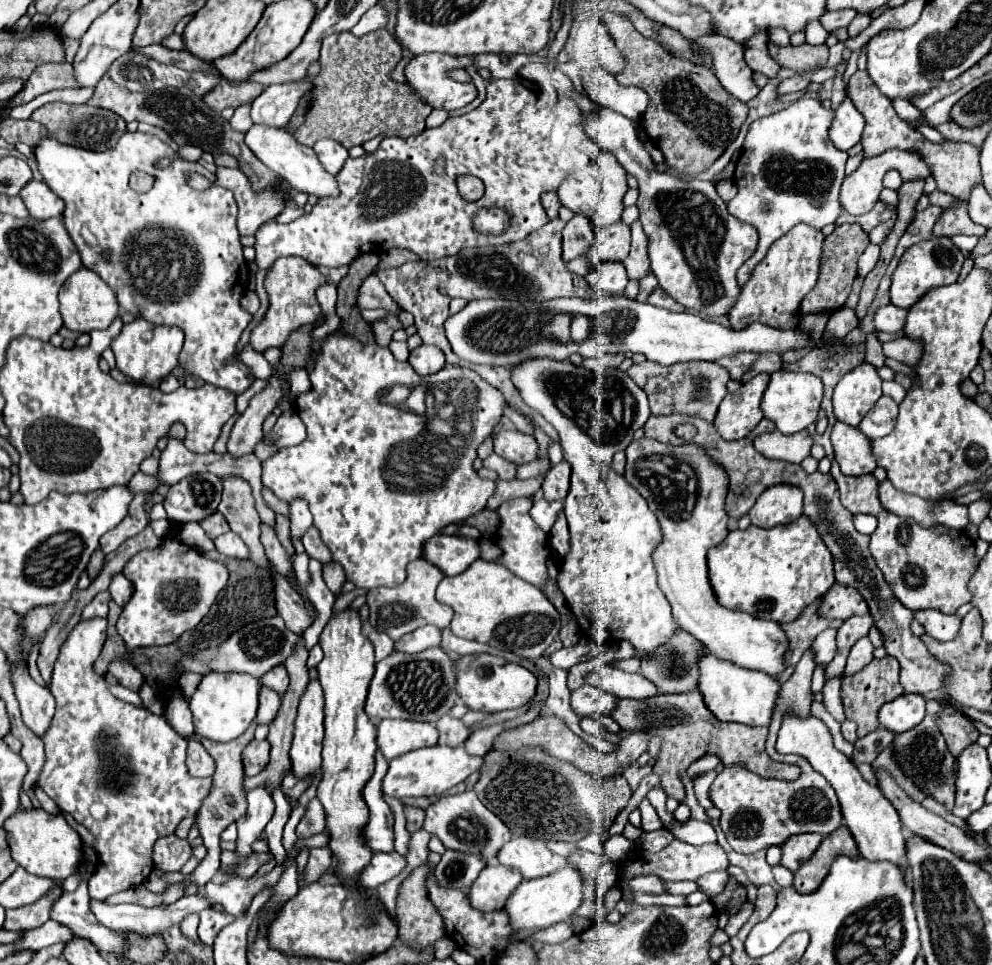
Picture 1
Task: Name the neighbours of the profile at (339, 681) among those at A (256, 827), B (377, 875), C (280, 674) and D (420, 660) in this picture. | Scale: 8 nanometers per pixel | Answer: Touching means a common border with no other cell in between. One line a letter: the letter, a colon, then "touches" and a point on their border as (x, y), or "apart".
A: apart
B: touches (360, 873)
C: apart
D: touches (366, 696)

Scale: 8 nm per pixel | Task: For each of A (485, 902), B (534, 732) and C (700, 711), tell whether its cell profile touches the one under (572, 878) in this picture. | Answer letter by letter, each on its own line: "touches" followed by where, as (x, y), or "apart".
A: touches (511, 893)
B: apart
C: apart

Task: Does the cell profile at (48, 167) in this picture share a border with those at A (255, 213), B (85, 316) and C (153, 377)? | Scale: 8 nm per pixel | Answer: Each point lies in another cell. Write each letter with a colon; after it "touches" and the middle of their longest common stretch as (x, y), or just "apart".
A: touches (234, 200)
B: touches (105, 283)
C: touches (168, 325)

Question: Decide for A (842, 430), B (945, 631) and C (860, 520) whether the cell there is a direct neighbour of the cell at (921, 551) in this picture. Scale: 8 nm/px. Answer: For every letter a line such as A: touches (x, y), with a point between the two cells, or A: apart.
A: touches (849, 475)
B: touches (936, 609)
C: touches (871, 515)

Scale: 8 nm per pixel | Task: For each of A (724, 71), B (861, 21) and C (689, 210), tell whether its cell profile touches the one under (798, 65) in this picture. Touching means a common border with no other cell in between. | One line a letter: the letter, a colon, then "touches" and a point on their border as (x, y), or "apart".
A: apart
B: apart
C: apart

